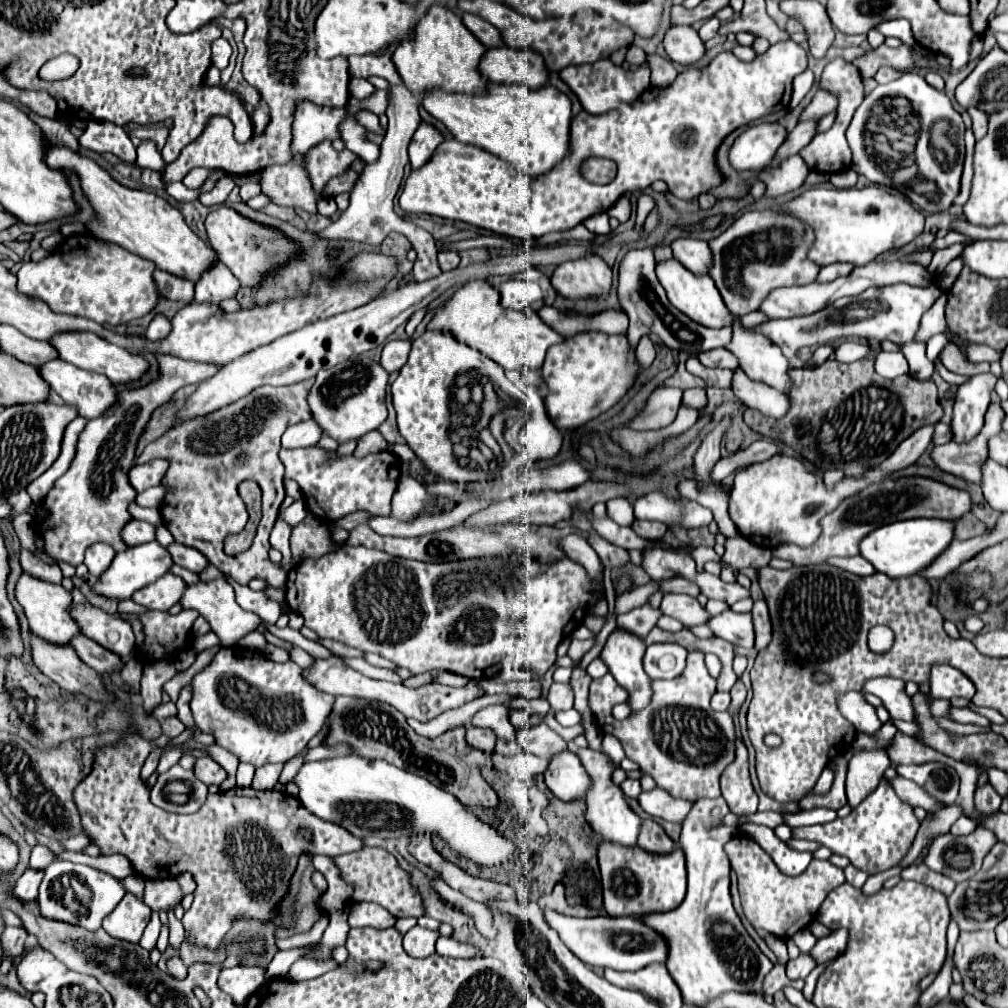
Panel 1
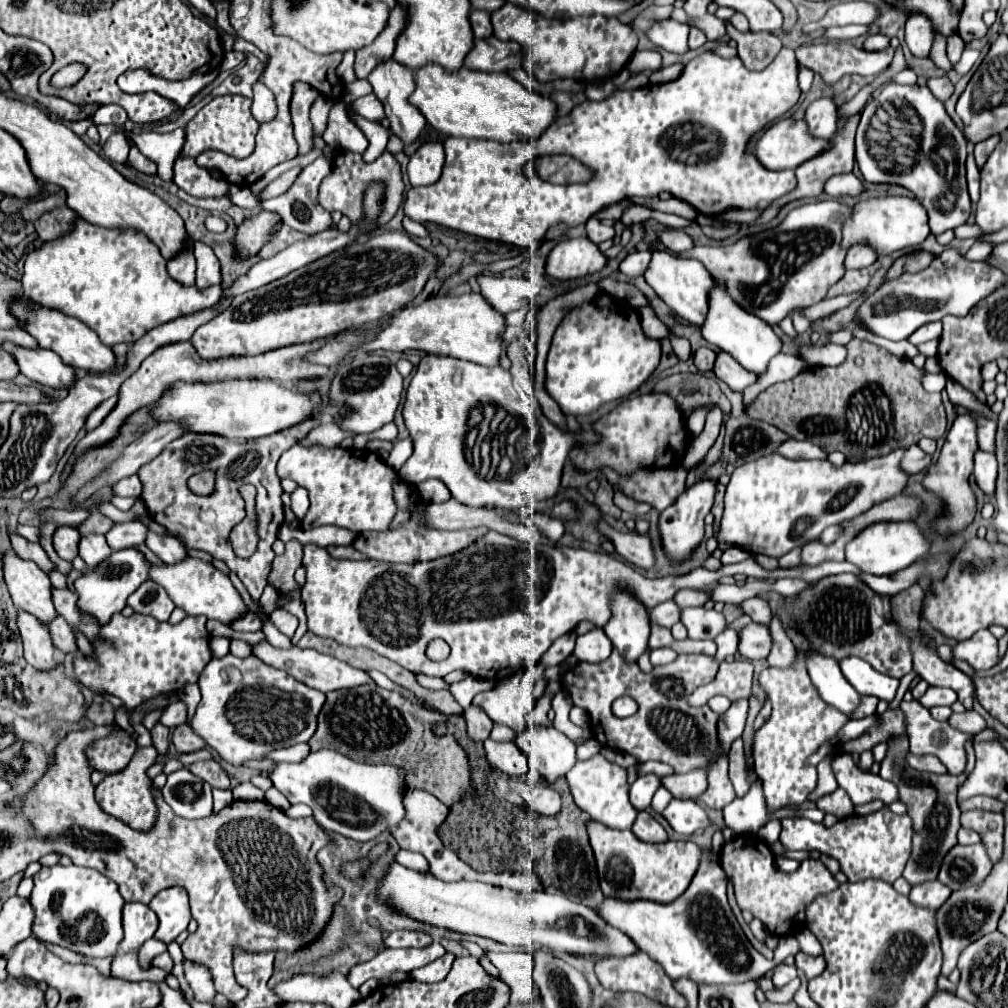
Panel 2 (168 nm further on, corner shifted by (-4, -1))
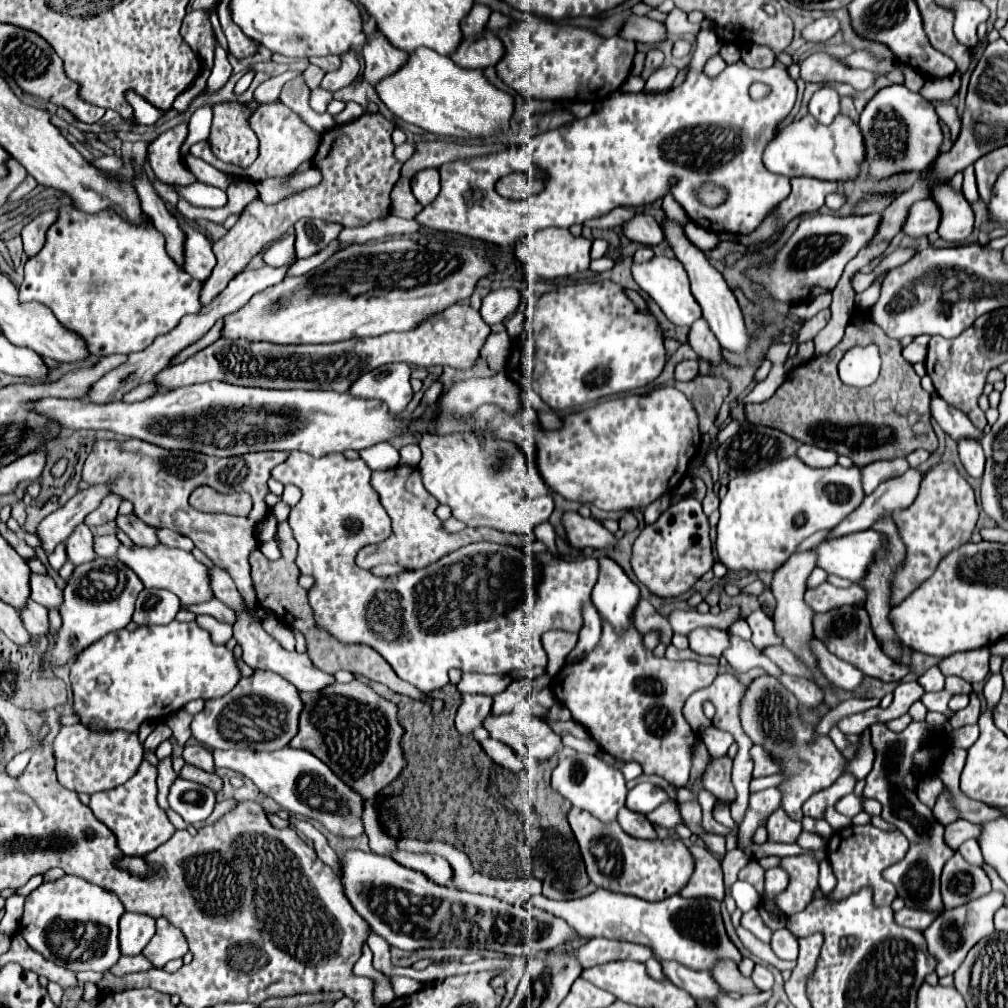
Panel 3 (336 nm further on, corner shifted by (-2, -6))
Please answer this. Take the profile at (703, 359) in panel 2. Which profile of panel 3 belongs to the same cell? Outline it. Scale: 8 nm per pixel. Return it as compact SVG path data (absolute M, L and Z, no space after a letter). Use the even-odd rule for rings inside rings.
M684 360L674 370L674 380L678 382L690 382L698 374L698 362L696 360Z

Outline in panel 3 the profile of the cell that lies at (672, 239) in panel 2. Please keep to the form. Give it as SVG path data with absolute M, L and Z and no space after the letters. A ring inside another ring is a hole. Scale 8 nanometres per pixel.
M644 212L634 214L622 226L622 232L624 232L624 236L628 240L640 242L640 244L646 244L646 246L656 246L656 244L662 242L662 228L660 228L660 224L650 214L644 214Z

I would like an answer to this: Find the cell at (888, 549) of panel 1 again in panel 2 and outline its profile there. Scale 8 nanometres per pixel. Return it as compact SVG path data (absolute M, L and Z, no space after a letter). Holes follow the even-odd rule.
M888 521L888 523L874 523L864 531L860 531L858 537L854 537L854 541L846 545L846 561L858 565L864 573L890 575L898 573L900 569L906 569L908 565L924 557L928 551L930 539L926 537L924 529L920 529L912 521L898 521L898 523Z

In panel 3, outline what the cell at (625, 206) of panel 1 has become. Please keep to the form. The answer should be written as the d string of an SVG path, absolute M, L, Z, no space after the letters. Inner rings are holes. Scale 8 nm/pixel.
M688 222L686 226L684 226L684 232L686 232L686 236L700 248L700 250L704 250L704 252L708 252L708 250L714 250L716 246L718 246L718 234L714 234L714 232L710 232L710 230L704 230L702 226L698 226L698 224L694 224L694 222Z

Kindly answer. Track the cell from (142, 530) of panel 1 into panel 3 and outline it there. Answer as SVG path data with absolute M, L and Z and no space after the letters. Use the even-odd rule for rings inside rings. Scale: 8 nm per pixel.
M114 534L112 536L98 536L98 538L94 538L94 552L96 552L96 556L112 558L112 556L116 556L118 546L120 546L120 542L118 542L118 538Z

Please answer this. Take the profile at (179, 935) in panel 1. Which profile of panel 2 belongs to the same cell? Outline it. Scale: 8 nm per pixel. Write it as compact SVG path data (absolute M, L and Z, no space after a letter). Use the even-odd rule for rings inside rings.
M182 959L182 965L184 965L184 977L186 977L190 989L194 991L194 999L202 1001L202 1003L210 1003L216 993L214 983L210 979L210 971L206 971L204 965L194 965L194 961Z

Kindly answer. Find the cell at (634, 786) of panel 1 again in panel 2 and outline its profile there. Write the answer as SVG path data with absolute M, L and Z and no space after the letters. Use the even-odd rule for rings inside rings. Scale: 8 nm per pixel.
M644 775L638 777L632 785L630 785L630 803L642 811L650 805L654 791L660 787L660 779L656 775Z

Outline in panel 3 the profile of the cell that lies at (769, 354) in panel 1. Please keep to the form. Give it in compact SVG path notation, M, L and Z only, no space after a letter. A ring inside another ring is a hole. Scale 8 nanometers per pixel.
M664 218L662 230L664 230L664 240L668 242L668 246L672 248L672 252L676 254L676 258L682 262L682 266L684 266L684 270L686 270L686 274L688 274L688 280L690 280L690 290L692 290L696 302L700 304L702 316L706 318L710 330L714 332L714 336L716 336L718 342L720 342L720 346L724 346L726 350L732 350L732 352L736 352L736 354L744 354L746 348L748 348L748 330L746 330L746 324L744 324L742 310L740 310L740 306L738 306L738 302L736 302L736 296L734 296L732 290L728 288L726 280L724 280L722 274L708 262L708 258L704 256L704 252L700 252L692 242L688 242L682 224L678 224L676 220Z

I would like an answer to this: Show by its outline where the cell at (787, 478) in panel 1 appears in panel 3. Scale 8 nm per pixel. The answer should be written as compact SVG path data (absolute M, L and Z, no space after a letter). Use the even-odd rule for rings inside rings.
M800 458L780 460L764 470L742 474L728 484L728 494L720 502L720 522L716 550L730 570L778 570L802 540L816 530L838 526L864 500L860 468L810 468Z

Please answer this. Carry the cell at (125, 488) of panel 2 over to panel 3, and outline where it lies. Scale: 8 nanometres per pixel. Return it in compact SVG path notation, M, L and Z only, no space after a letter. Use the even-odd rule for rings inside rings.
M116 494L106 496L106 498L100 502L100 506L98 506L94 512L90 512L90 514L86 516L84 522L86 522L88 526L100 526L100 524L106 524L106 522L116 520L120 500L122 500L122 498L116 496Z

